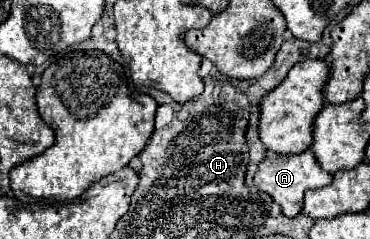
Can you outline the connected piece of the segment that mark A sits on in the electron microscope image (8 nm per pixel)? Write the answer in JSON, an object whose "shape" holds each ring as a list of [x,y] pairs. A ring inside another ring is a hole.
{"shape":[[[305,150],[301,154],[289,154],[289,156],[267,152],[267,156],[263,158],[263,162],[259,164],[259,168],[255,172],[253,182],[255,182],[255,186],[259,190],[267,192],[273,198],[273,202],[277,202],[281,206],[281,212],[287,218],[293,218],[303,208],[303,194],[305,194],[305,190],[327,186],[331,182],[331,174],[327,174],[325,170],[319,168],[319,164],[317,164],[317,160],[315,160],[311,150]]]}

